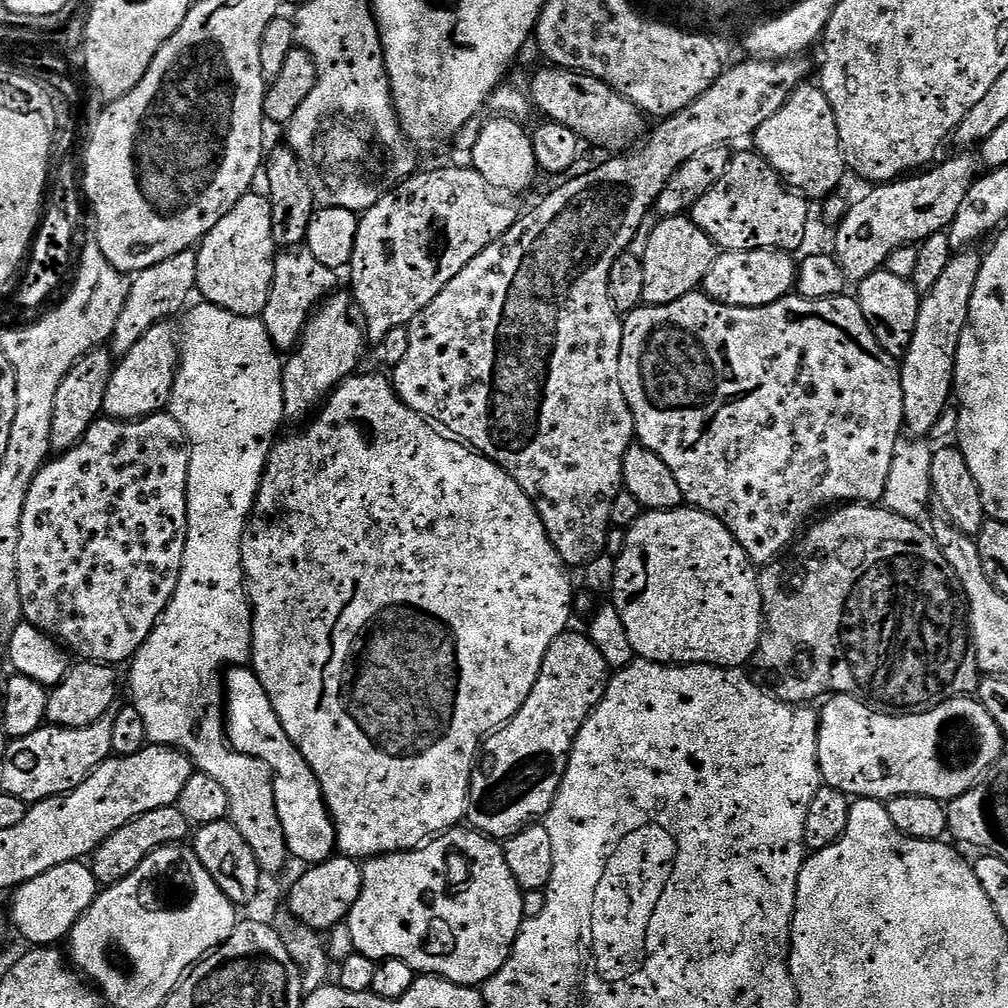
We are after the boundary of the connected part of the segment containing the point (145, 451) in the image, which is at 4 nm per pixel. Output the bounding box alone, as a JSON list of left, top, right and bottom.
[18,414,189,666]

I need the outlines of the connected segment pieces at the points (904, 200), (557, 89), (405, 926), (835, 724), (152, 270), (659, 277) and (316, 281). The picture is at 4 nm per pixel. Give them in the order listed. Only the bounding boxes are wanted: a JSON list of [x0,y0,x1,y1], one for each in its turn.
[[834,155,978,281],[526,67,645,150],[346,826,524,986],[818,695,1006,802],[110,250,197,357],[642,215,718,304],[262,246,338,353]]

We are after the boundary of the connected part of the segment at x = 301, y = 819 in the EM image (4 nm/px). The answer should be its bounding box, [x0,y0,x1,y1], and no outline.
[222,667,328,862]

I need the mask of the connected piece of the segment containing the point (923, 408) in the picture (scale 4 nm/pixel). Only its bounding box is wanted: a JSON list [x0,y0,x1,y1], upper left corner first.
[900,250,981,438]

